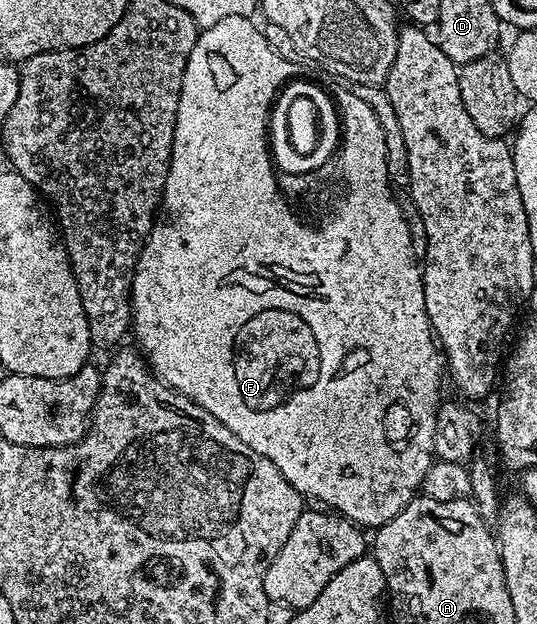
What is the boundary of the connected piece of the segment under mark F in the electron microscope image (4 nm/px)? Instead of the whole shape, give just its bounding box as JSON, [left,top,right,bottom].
[130,16,442,530]

